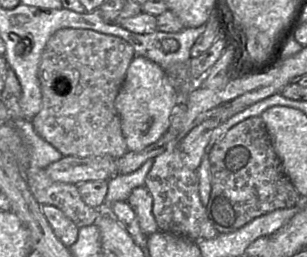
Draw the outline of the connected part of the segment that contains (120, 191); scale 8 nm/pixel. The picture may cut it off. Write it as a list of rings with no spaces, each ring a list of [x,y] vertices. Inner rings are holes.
[[[148,159],[135,171],[115,175],[109,179],[105,201],[99,208],[108,213],[114,202],[126,201],[134,188],[144,185],[145,178],[153,163],[153,159]]]

